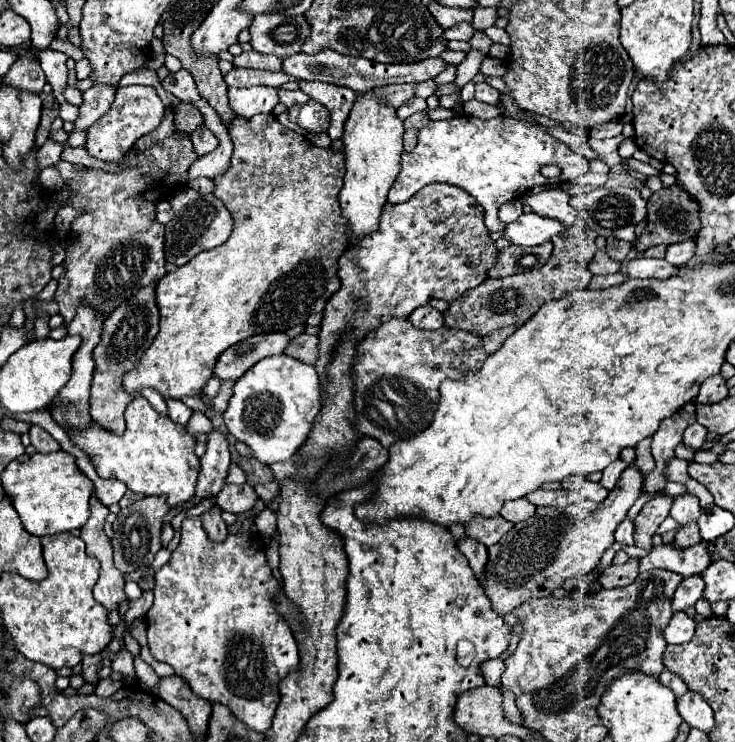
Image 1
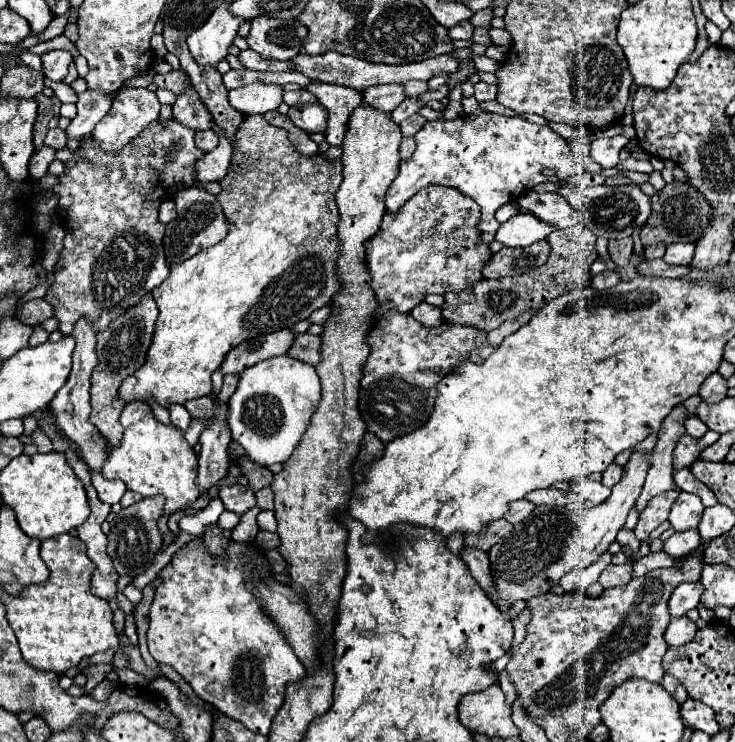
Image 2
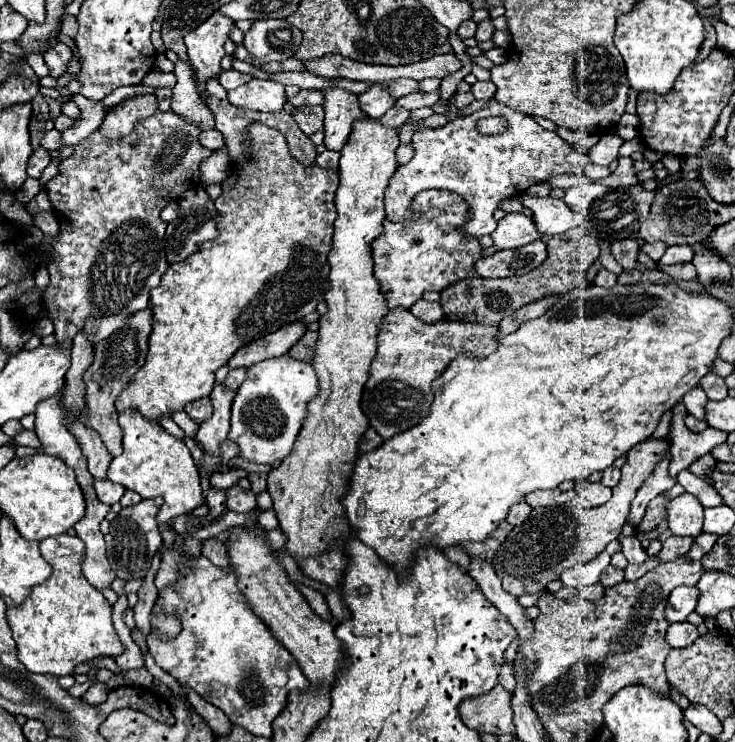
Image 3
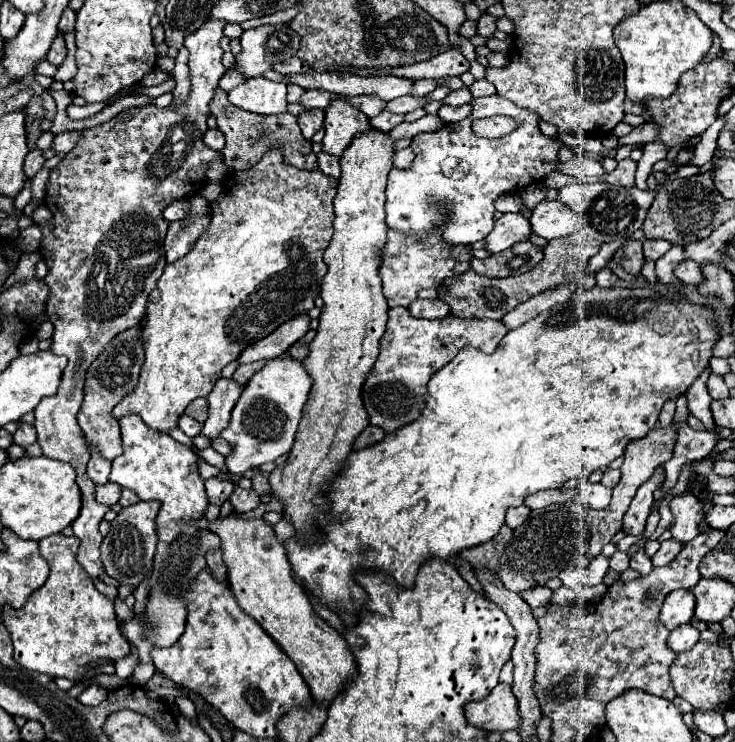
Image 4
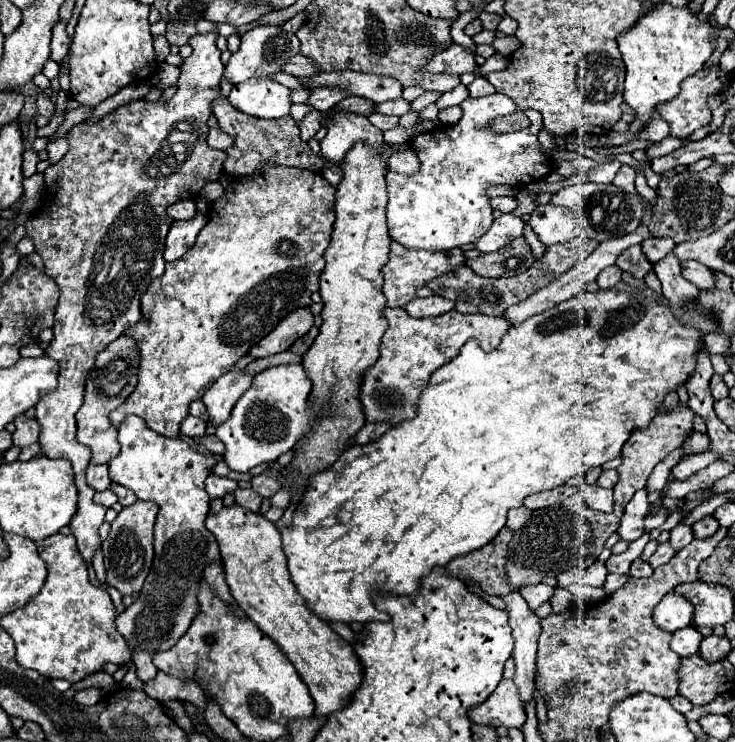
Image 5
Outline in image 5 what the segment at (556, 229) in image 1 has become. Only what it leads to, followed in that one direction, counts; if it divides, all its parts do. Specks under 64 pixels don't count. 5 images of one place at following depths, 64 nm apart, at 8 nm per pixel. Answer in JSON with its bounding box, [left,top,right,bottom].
[476,214,524,252]

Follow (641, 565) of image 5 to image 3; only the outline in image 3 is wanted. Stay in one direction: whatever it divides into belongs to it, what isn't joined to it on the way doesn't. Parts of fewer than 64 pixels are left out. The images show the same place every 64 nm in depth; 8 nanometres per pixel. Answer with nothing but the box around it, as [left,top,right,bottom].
[620,536,648,564]

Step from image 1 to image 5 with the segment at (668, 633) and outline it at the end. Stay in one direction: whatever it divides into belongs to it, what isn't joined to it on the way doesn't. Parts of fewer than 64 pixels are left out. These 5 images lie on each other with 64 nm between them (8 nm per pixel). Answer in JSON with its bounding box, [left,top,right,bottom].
[670,626,702,656]

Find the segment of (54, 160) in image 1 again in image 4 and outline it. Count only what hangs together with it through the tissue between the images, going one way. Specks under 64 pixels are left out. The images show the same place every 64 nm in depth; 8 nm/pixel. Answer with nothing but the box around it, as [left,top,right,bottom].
[24,150,44,178]

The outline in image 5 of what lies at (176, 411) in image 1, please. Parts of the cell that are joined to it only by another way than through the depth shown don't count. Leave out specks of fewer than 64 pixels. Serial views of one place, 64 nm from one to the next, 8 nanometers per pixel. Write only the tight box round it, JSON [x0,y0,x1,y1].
[180,416,206,436]

